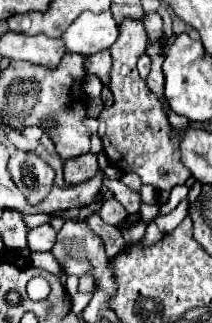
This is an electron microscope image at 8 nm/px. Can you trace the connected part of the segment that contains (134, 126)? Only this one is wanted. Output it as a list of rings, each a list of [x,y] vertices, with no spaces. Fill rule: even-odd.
[[[125,19],[121,23],[121,35],[111,47],[111,91],[115,103],[109,109],[103,109],[99,115],[99,137],[111,165],[119,167],[121,171],[137,173],[143,185],[151,185],[157,191],[171,191],[173,187],[183,185],[191,173],[179,157],[179,143],[171,137],[173,131],[161,103],[137,73],[137,61],[145,53],[145,47],[147,33],[143,23]],[[159,169],[165,169],[167,175],[159,175]]]

